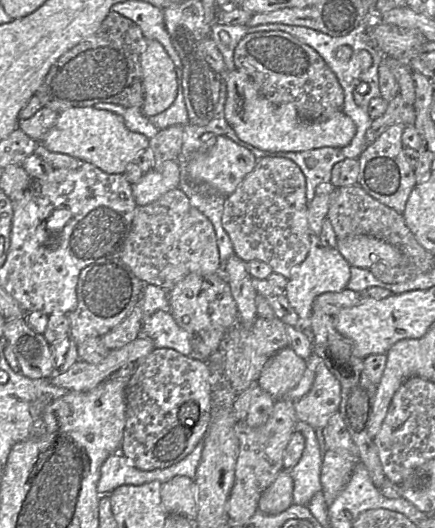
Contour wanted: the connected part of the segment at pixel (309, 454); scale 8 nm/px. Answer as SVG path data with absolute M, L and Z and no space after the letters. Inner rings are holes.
M298 421L296 431L303 435L305 448L299 462L289 471L294 482L293 503L307 506L313 496L322 490L322 456L314 428Z

